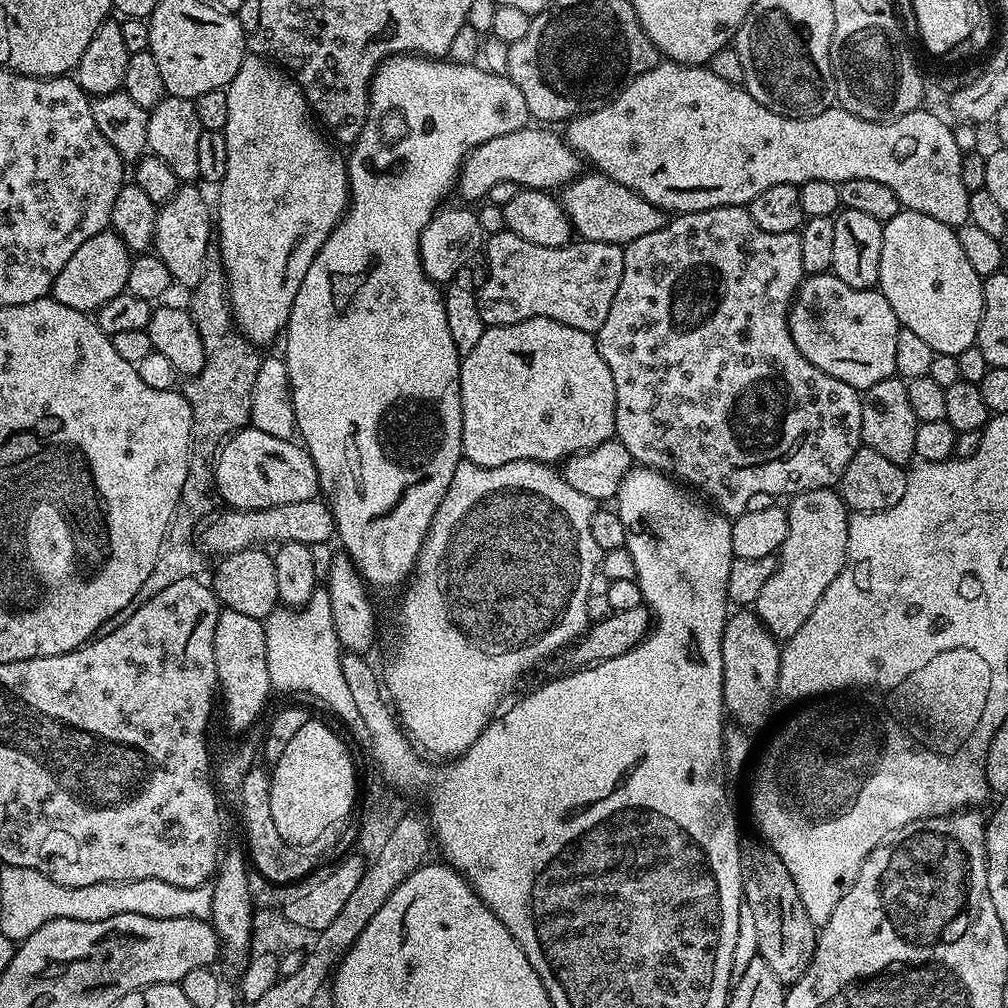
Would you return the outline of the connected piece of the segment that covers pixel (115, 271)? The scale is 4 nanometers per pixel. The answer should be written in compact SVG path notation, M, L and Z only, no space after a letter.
M105 230L94 234L94 238L86 238L86 242L74 250L70 262L62 266L62 274L58 274L52 284L51 299L62 302L62 306L70 306L70 310L95 313L97 308L110 302L110 298L127 289L133 259L133 253L116 232Z

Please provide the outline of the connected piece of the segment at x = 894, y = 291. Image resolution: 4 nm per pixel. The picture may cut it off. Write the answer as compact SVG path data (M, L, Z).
M901 210L894 218L883 221L883 226L882 262L880 263L878 290L886 298L886 302L890 302L890 310L894 310L900 327L906 330L914 330L914 334L918 334L918 338L922 338L926 342L926 346L932 348L933 353L941 352L942 354L957 356L958 354L962 354L962 350L973 347L976 344L976 335L980 329L980 319L984 313L984 285L982 277L976 273L974 266L970 266L970 261L967 260L966 253L962 251L962 242L958 242L956 229L938 222L938 218L930 218L930 214L918 214L917 212L907 210Z

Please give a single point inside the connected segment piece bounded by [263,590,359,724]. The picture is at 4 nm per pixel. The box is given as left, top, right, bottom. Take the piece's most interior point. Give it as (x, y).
(303, 653)

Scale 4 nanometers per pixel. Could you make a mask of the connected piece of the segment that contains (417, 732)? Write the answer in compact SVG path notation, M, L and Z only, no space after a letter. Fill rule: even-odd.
M461 459L460 465L454 470L454 478L450 478L450 486L438 506L430 530L422 542L416 567L403 589L404 605L400 608L400 624L404 629L400 632L400 645L397 646L388 669L382 672L382 684L383 687L384 684L388 687L387 695L394 705L399 723L425 753L428 751L436 756L455 758L466 751L488 727L494 713L501 707L500 699L515 686L516 679L523 672L530 671L539 660L546 659L551 652L556 652L559 648L567 649L589 627L587 602L594 590L594 580L598 578L599 562L603 556L594 534L591 533L590 522L595 509L595 501L586 498L586 494L578 494L578 490L574 490L574 486L564 481L563 475L555 467L547 464L539 464L536 460L519 460L506 462L506 466L480 468L469 460Z

